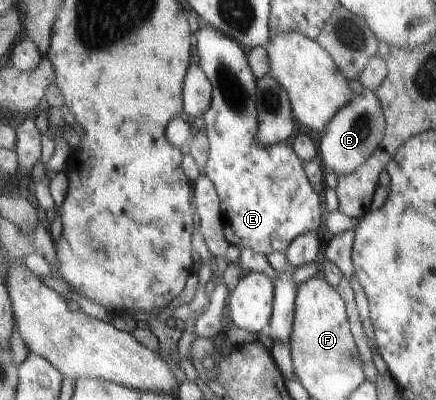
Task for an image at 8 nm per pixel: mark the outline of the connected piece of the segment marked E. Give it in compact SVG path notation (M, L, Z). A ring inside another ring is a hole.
M210 25L200 29L196 35L198 38L197 48L201 57L202 69L206 71L208 77L210 77L210 81L214 84L213 106L205 115L208 135L210 136L211 141L211 151L210 161L204 173L210 176L210 179L214 181L214 185L217 185L218 193L221 194L221 206L228 223L227 235L229 240L232 244L235 244L242 250L246 248L254 249L254 251L258 251L258 253L263 253L267 256L276 252L286 253L290 245L292 245L298 237L305 233L317 233L318 229L322 227L322 223L324 223L324 213L322 213L322 205L324 205L324 201L322 201L322 195L321 193L318 193L313 182L310 181L309 173L306 171L305 162L299 157L298 153L296 153L296 149L294 149L292 142L278 143L278 145L266 147L266 145L262 145L262 143L258 141L258 135L260 135L261 128L260 109L258 109L259 105L257 99L258 92L260 91L259 79L254 76L254 71L252 71L252 67L250 67L250 63L248 63L247 49L243 47L239 41L236 41L234 38L222 33L221 30Z

